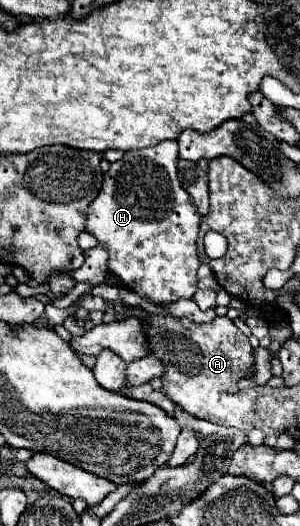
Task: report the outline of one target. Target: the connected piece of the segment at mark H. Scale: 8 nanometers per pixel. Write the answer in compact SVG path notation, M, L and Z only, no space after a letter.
M161 141L159 145L129 151L123 159L111 163L101 193L89 205L87 211L87 231L97 237L99 243L109 249L109 271L121 279L121 283L141 297L149 297L155 303L171 303L181 297L191 299L197 291L197 231L201 215L189 193L181 187L177 179L177 141Z

